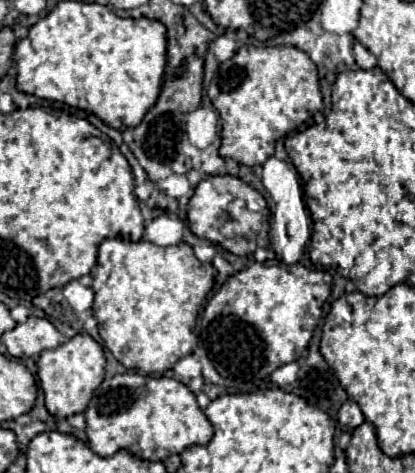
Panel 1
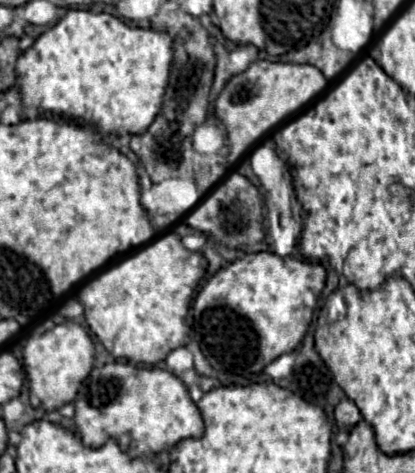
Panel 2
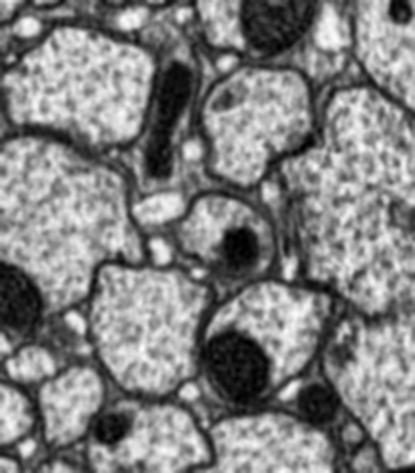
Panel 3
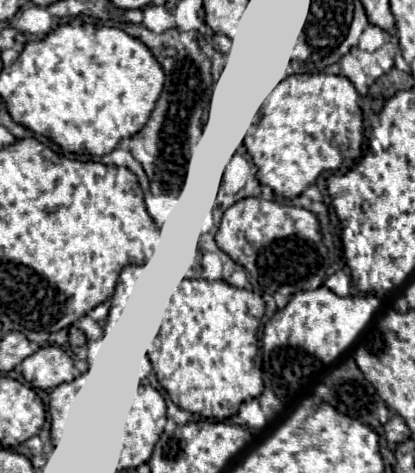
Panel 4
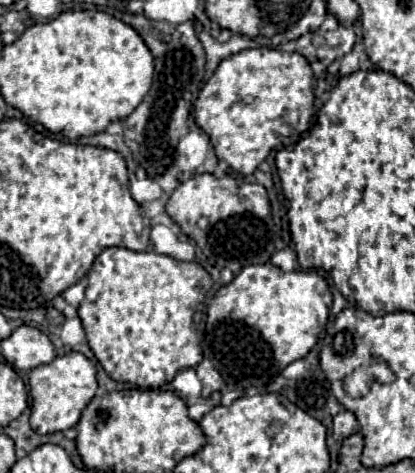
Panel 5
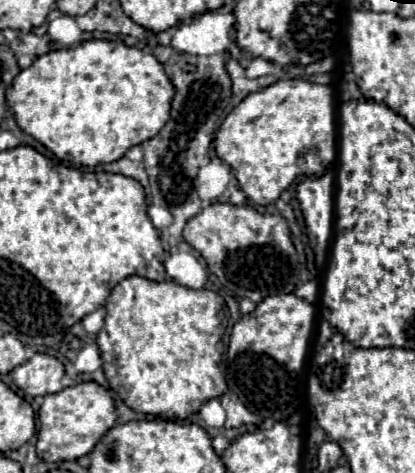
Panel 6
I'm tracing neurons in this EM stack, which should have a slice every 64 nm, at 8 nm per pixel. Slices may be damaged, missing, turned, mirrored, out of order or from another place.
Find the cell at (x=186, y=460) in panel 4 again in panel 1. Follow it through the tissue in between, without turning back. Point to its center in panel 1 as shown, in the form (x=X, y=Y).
(x=151, y=417)

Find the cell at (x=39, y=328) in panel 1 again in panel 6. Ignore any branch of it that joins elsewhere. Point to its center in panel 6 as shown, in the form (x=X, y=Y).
(x=41, y=376)

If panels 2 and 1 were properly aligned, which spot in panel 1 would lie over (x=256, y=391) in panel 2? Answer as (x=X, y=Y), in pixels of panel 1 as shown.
(x=262, y=398)

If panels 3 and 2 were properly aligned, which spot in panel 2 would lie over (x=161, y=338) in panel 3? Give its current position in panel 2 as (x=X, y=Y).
(x=150, y=304)

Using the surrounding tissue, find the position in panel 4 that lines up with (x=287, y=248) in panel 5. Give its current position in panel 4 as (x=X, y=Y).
(x=340, y=273)

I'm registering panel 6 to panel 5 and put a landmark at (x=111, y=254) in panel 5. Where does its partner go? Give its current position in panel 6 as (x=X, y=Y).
(x=131, y=281)

